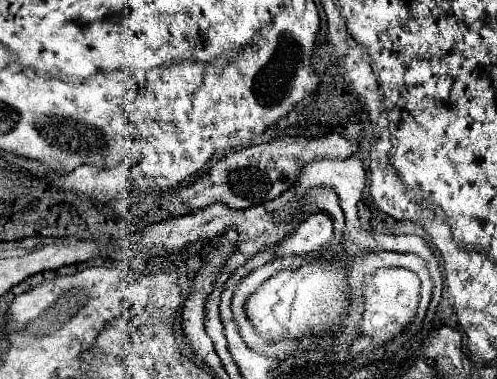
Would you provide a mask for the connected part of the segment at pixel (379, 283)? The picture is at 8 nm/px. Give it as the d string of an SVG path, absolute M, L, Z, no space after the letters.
M387 267L377 269L373 275L365 277L363 281L363 319L361 319L361 333L359 337L349 345L351 357L367 349L369 345L381 345L389 339L393 339L397 333L405 329L405 325L415 317L417 305L419 305L419 287L421 281L415 273L401 267Z

